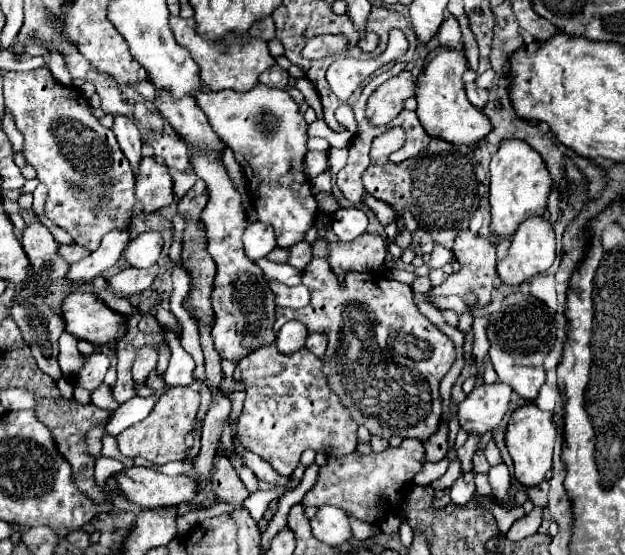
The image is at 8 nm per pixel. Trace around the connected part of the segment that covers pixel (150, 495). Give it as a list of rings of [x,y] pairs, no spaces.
[[[146,467],[124,469],[114,473],[112,479],[116,481],[118,493],[142,509],[178,507],[194,501],[198,495],[198,487],[192,477],[166,477]]]

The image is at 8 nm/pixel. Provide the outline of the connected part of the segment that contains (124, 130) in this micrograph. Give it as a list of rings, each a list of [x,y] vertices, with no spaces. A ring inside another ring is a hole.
[[[114,115],[114,127],[112,127],[124,155],[128,157],[132,169],[136,171],[138,163],[140,163],[140,145],[142,145],[142,137],[140,131],[136,127],[136,123],[132,123],[132,119],[128,119],[126,115]]]

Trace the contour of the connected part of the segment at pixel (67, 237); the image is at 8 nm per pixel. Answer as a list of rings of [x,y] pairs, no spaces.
[[[38,217],[38,219],[42,224],[46,225],[50,229],[51,233],[60,244],[69,245],[74,243],[74,240],[72,239],[70,234],[68,234],[62,228],[54,225],[48,218]]]

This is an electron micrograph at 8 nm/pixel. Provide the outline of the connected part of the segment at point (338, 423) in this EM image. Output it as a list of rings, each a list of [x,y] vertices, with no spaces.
[[[264,345],[254,353],[246,355],[244,359],[240,359],[238,367],[242,371],[246,401],[240,417],[236,419],[236,437],[246,451],[256,453],[264,461],[268,461],[278,475],[290,477],[300,463],[302,451],[306,449],[324,453],[328,459],[340,459],[356,449],[358,425],[352,421],[350,413],[340,403],[340,399],[326,385],[320,357],[312,355],[308,349],[300,349],[292,355],[284,355],[276,349],[276,345]]]

